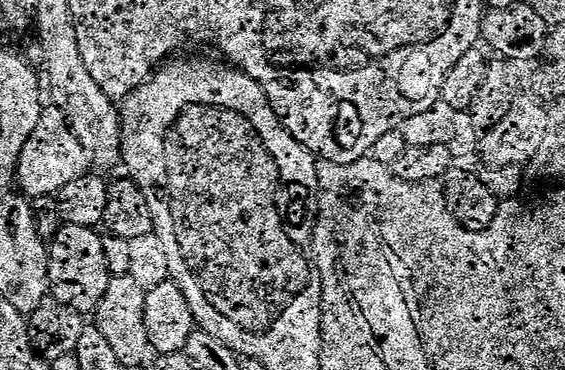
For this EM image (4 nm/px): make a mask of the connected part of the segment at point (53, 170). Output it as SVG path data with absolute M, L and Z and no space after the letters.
M53 107L43 108L36 131L32 131L28 143L24 143L24 151L20 153L16 170L17 188L30 199L54 197L60 187L72 183L72 179L80 179L90 168L90 157L84 147L80 147L80 139L76 139L64 111Z

